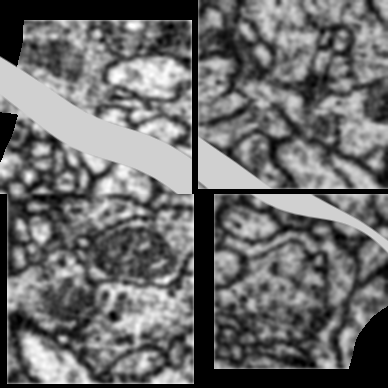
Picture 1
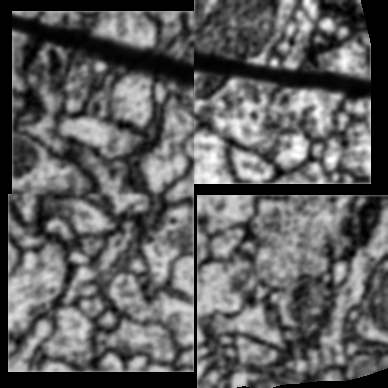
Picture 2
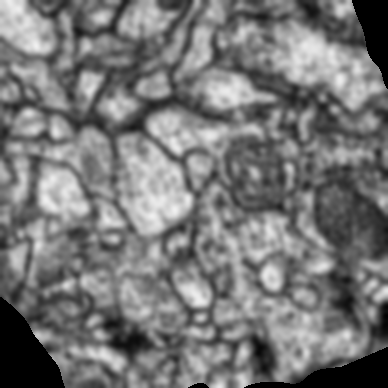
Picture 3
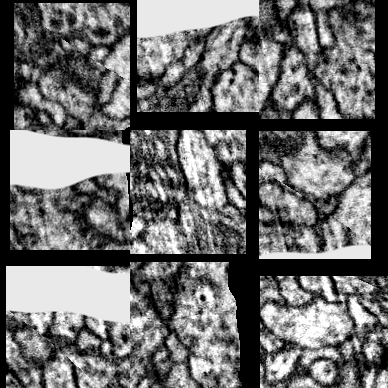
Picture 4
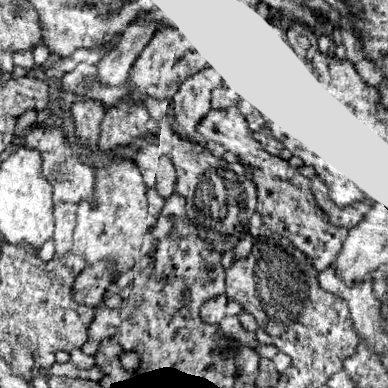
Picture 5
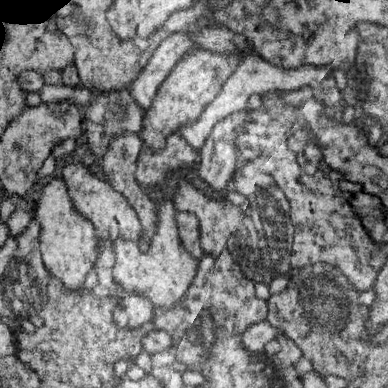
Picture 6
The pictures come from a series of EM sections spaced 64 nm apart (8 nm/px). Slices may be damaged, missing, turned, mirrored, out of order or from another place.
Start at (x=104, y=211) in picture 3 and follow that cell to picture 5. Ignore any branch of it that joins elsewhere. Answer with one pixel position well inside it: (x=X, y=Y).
(x=65, y=214)

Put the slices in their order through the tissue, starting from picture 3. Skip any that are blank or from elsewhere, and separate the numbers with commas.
3, 2, 5, 6, 1, 4

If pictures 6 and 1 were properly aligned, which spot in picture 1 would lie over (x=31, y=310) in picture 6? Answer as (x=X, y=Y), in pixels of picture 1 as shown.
(x=106, y=34)

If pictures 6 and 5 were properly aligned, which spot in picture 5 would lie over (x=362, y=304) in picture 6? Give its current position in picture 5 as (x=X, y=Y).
(x=314, y=291)

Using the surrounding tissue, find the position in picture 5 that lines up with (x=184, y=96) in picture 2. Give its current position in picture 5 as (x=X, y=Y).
(x=217, y=166)

